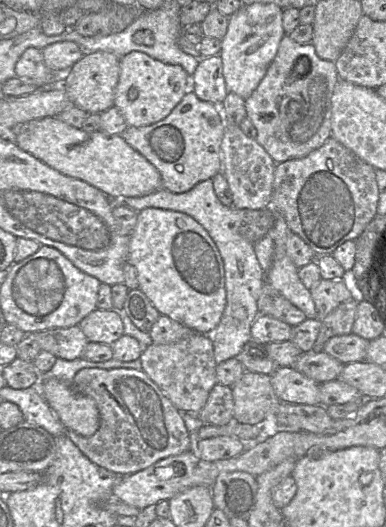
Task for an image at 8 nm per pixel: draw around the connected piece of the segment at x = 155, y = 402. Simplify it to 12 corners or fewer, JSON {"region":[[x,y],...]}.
{"region":[[84,368],[70,385],[100,427],[66,431],[126,476],[192,450],[182,412],[142,369]]}

